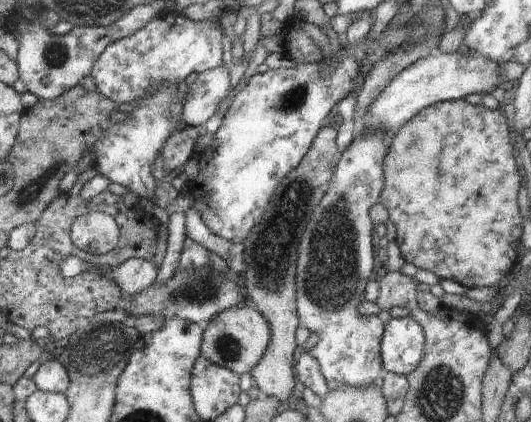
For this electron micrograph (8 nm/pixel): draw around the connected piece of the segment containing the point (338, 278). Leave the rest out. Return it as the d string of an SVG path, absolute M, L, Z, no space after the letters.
M381 130L356 131L351 144L339 155L335 163L333 177L328 190L319 202L317 209L309 215L308 224L302 233L298 245L296 265L296 306L302 326L310 333L319 333L319 341L308 352L318 361L328 389L335 389L341 384L361 387L369 384L380 384L382 361L380 341L385 323L377 316L359 315L357 306L364 301L364 293L373 267L375 251L371 231L375 227L369 217L372 205L379 204L379 196L384 186L383 162L388 149L383 137L392 135Z

